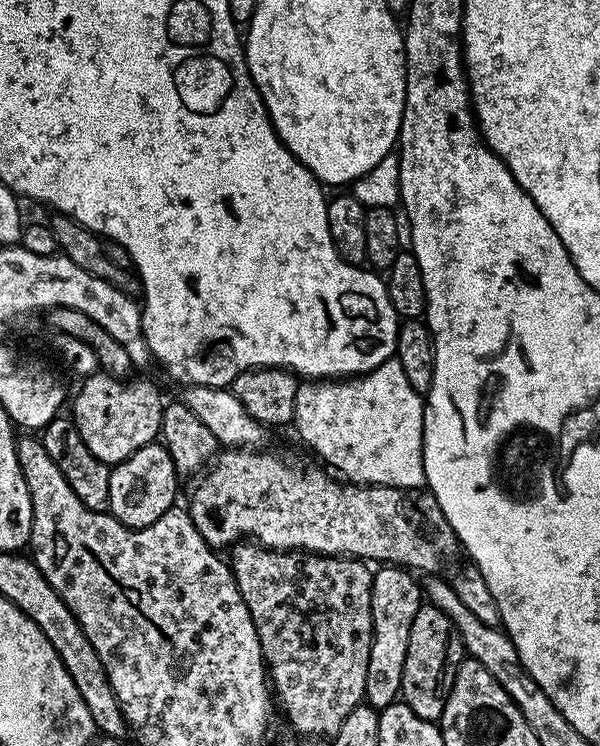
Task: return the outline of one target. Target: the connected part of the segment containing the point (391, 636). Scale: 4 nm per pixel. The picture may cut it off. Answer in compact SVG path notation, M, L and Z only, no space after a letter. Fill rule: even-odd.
M380 566L372 573L372 645L370 662L366 666L364 700L377 710L397 703L400 696L402 666L406 666L410 626L422 603L422 584L415 578L417 579L403 566Z

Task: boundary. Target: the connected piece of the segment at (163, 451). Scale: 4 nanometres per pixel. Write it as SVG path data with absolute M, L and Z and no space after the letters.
M153 442L142 446L134 450L130 458L112 468L108 512L127 528L148 528L177 503L176 479L178 473L172 455L163 443Z

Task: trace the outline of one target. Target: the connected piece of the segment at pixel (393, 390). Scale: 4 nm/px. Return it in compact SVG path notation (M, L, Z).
M393 358L363 376L301 383L292 418L305 446L313 448L329 469L337 468L332 470L348 476L344 478L351 483L423 489L428 482L424 469L425 407L425 397L406 382L402 362Z

